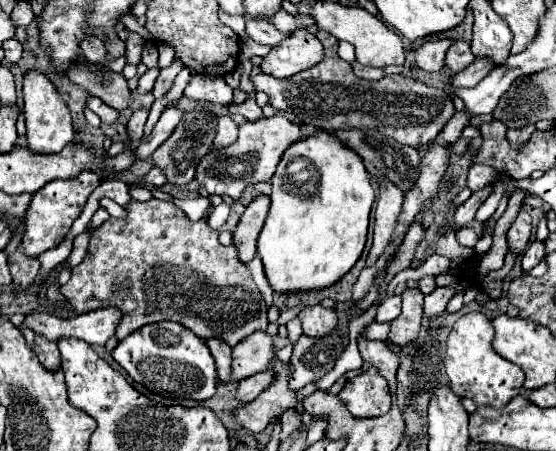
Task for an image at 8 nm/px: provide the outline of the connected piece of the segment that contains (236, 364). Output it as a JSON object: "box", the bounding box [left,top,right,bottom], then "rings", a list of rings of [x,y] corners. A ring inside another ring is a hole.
{"box":[219,332,273,384],"rings":[[[253,332],[233,348],[233,368],[229,380],[219,380],[219,384],[237,384],[261,370],[267,370],[273,358],[273,338],[267,332]]]}

